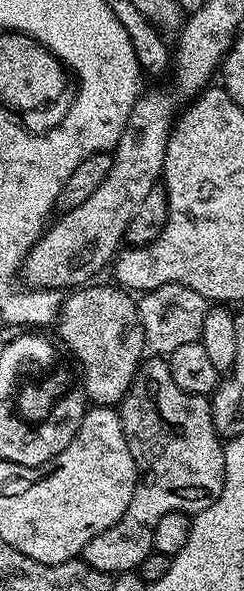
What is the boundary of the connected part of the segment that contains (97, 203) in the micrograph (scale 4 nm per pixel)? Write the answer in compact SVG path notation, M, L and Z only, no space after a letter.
M149 90L140 93L133 112L129 112L125 132L121 132L121 140L113 147L109 176L105 176L101 188L97 188L85 204L60 213L59 222L52 221L44 229L43 237L36 240L34 248L27 253L21 278L28 287L60 292L82 288L94 279L91 278L94 274L112 265L124 245L133 212L137 212L141 199L154 186L160 185L167 145L177 117L175 98L169 91Z

